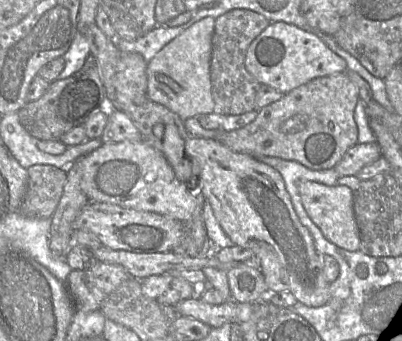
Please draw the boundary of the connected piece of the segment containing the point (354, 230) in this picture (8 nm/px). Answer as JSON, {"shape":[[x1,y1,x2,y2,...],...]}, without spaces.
{"shape":[[302,181,298,190,303,206,312,221,332,243,349,251,361,249,360,232,354,214,354,194,345,185,325,185,314,181]]}

